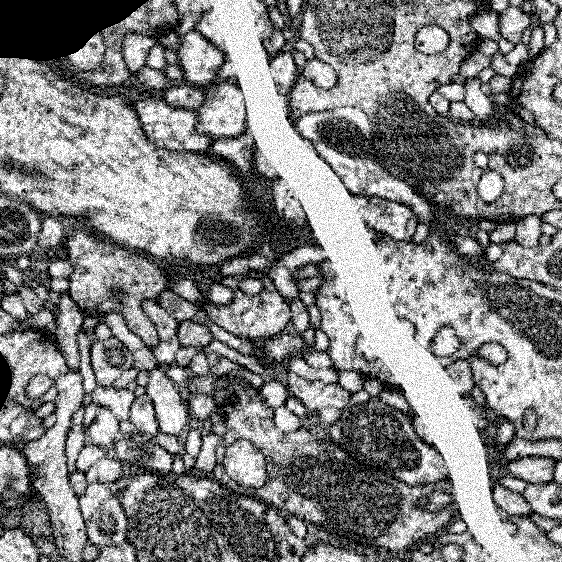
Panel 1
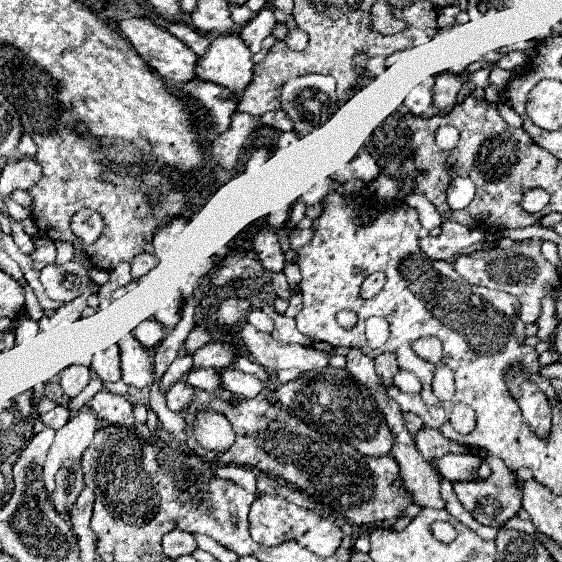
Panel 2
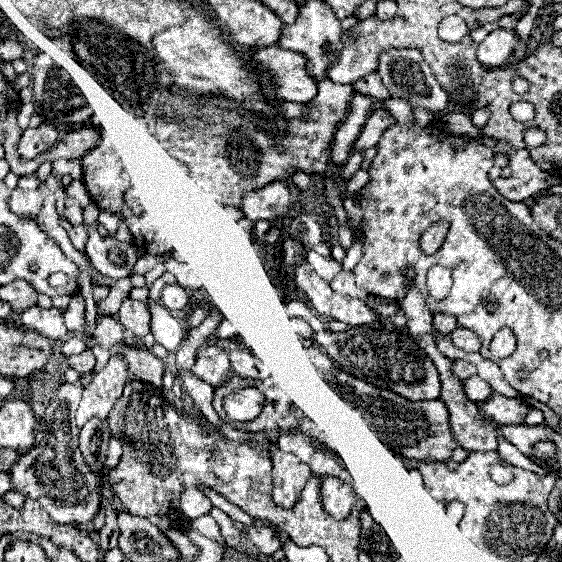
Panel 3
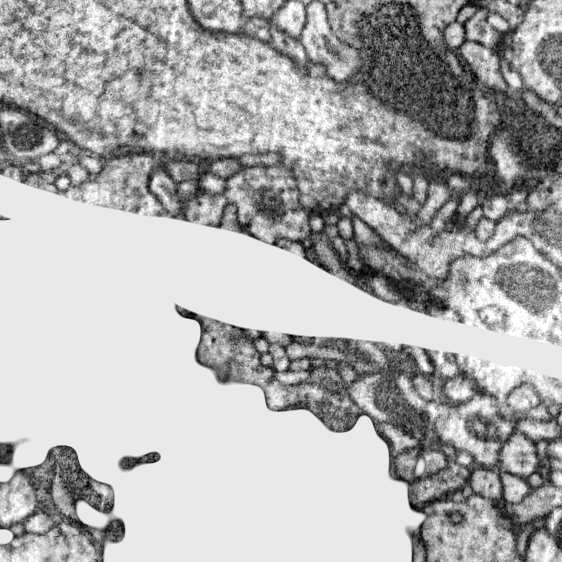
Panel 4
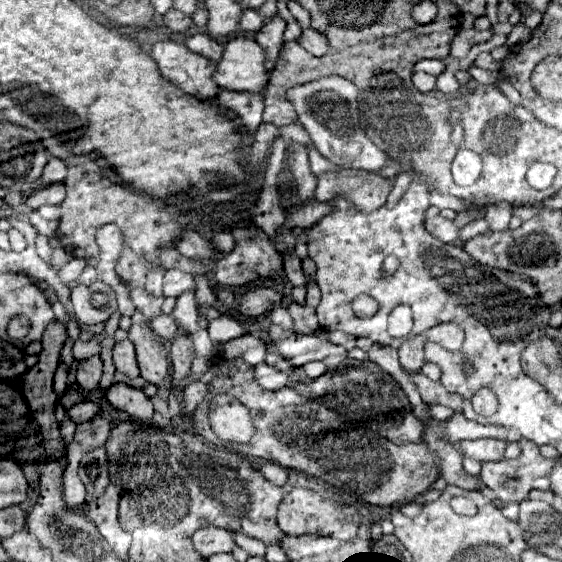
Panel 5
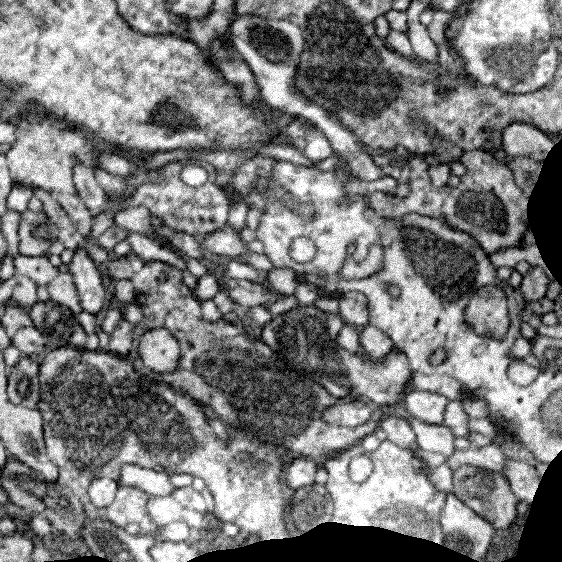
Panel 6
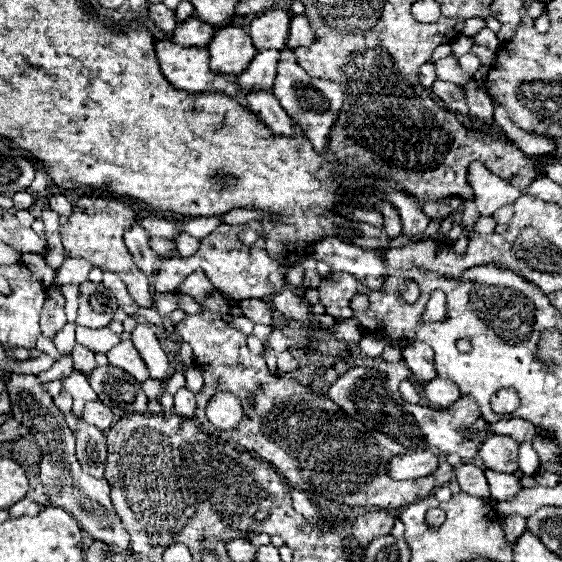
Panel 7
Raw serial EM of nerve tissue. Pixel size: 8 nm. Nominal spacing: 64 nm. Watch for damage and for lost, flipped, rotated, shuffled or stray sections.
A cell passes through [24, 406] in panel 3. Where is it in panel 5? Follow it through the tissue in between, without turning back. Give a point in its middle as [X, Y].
[3, 485]

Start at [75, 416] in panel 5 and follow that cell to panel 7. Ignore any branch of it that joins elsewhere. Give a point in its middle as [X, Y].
[101, 416]

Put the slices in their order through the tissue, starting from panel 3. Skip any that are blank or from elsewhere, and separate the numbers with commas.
3, 2, 5, 1, 6, 7, 4

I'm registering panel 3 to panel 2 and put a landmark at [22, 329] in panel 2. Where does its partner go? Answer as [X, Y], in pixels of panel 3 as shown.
[75, 305]

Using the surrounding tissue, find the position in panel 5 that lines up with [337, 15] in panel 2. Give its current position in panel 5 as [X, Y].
[355, 22]

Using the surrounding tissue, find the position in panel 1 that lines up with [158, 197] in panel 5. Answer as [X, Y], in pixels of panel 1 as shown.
[159, 252]

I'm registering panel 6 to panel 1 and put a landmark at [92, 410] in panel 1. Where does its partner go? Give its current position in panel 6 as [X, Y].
[15, 278]

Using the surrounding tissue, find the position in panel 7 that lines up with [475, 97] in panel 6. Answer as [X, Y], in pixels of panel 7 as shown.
[524, 140]

